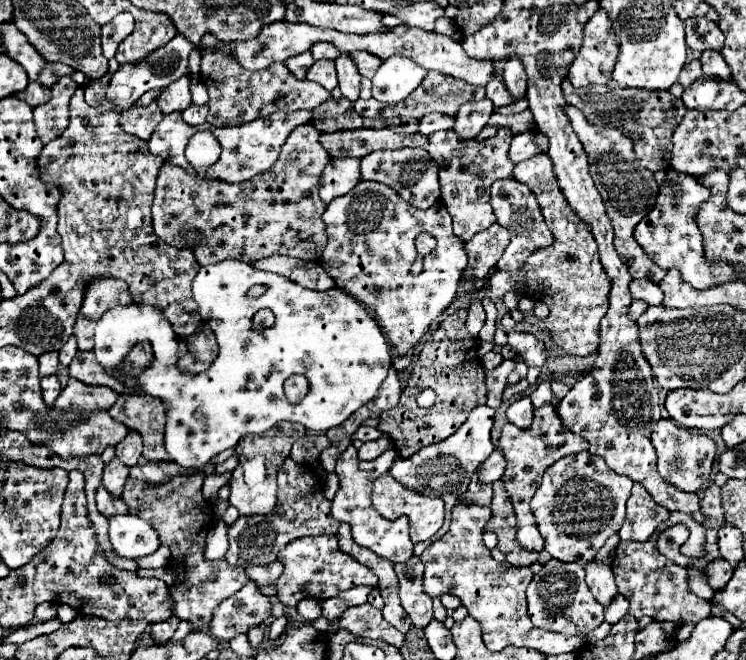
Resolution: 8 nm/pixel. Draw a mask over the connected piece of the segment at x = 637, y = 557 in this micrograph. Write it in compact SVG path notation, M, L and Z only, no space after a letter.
M656 530L646 542L620 542L612 560L612 570L616 576L618 592L630 602L628 612L634 618L652 616L654 620L668 622L698 622L710 614L712 604L700 600L688 590L688 574L684 568L678 568L672 560L662 556L656 548L660 530Z

